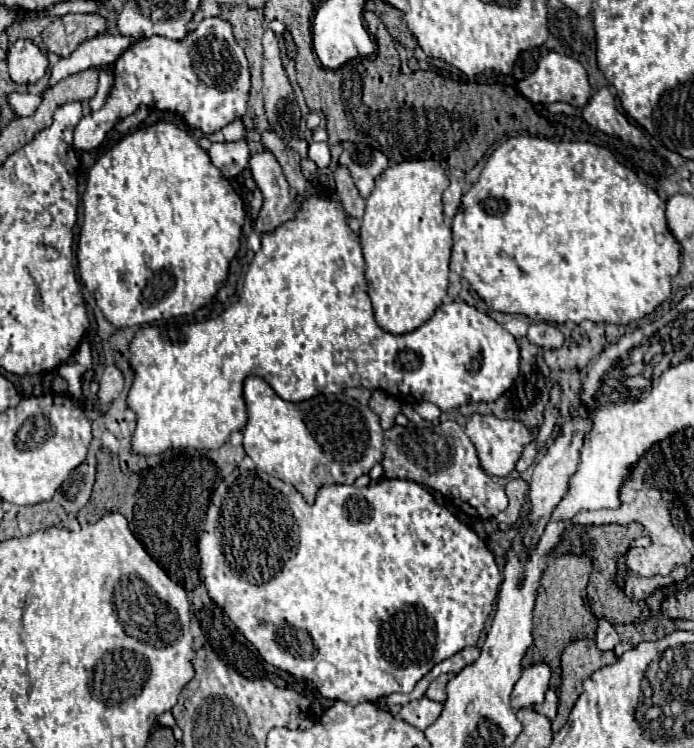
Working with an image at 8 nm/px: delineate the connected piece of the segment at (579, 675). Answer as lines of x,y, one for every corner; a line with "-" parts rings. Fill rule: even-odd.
594,640
570,642
562,652
562,684
560,684
560,704
558,716
552,720
552,732
558,732
582,692
582,682
596,670
614,664
614,652
600,652

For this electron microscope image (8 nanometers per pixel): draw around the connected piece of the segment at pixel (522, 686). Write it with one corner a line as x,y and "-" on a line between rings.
534,664
528,666
520,680
514,684
512,690
512,708
532,708
534,704
544,702
544,694
550,684
550,668
548,664

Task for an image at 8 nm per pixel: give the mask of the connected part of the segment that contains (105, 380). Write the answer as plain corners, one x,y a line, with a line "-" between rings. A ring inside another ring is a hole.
106,366
102,380
100,380
100,388
98,388
98,398
102,402
112,402
124,388
124,376
116,366

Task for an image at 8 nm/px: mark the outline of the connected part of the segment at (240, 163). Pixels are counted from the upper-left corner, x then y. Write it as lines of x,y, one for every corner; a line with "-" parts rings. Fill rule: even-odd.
246,140
238,142
214,142
212,148
208,150
212,164
226,176
236,176
240,174
248,162
250,162
250,152

